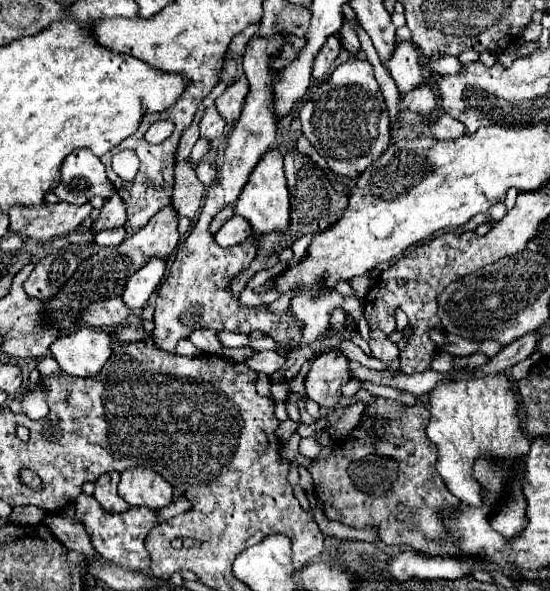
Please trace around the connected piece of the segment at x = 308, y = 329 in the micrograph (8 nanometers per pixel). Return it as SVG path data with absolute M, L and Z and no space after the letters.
M306 289L306 291L298 293L290 303L290 309L292 309L294 317L304 321L300 345L310 343L320 333L324 333L330 325L332 311L338 309L338 307L344 309L344 313L352 315L356 319L360 335L364 339L370 339L370 323L366 321L364 311L362 311L362 303L356 297L342 295L336 289L326 289L322 293L312 293L312 291Z

